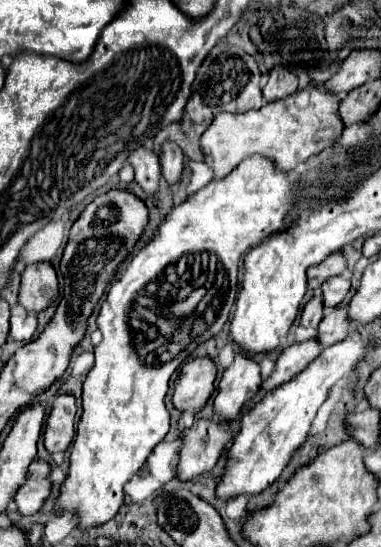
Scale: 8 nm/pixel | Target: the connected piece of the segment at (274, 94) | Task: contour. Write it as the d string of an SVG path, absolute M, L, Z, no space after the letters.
M273 68L269 72L269 82L267 86L263 88L263 96L267 102L271 100L281 100L281 98L287 98L291 94L295 94L299 90L299 80L293 72L289 72L287 68Z

